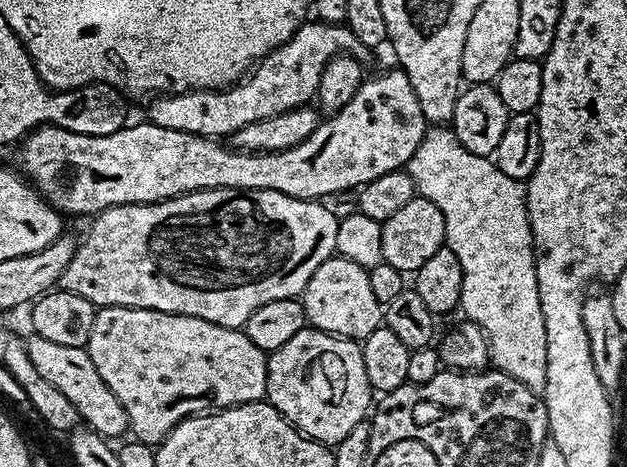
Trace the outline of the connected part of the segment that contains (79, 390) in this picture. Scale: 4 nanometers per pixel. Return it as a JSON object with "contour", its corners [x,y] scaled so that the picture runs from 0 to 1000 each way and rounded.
{"contour":[[[49,715],[46,724],[40,728],[40,737],[45,764],[54,769],[57,799],[64,799],[70,816],[89,824],[89,833],[96,833],[96,842],[102,842],[102,850],[108,850],[108,859],[121,867],[126,899],[142,921],[155,923],[171,942],[182,944],[188,929],[199,934],[204,908],[195,884],[191,859],[185,859],[179,833],[166,824],[166,807],[153,799],[153,782],[147,782],[140,754],[128,743],[89,739],[83,730],[70,730],[70,722],[56,715]]]}

